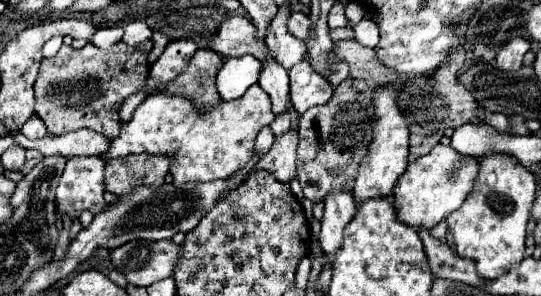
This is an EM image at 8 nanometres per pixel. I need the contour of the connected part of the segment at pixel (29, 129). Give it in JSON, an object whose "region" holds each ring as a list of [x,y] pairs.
{"region":[[[32,116],[30,120],[26,120],[26,124],[22,126],[20,132],[22,132],[26,138],[30,138],[30,140],[38,140],[38,138],[44,138],[44,136],[48,134],[44,122],[42,122],[38,116]]]}

